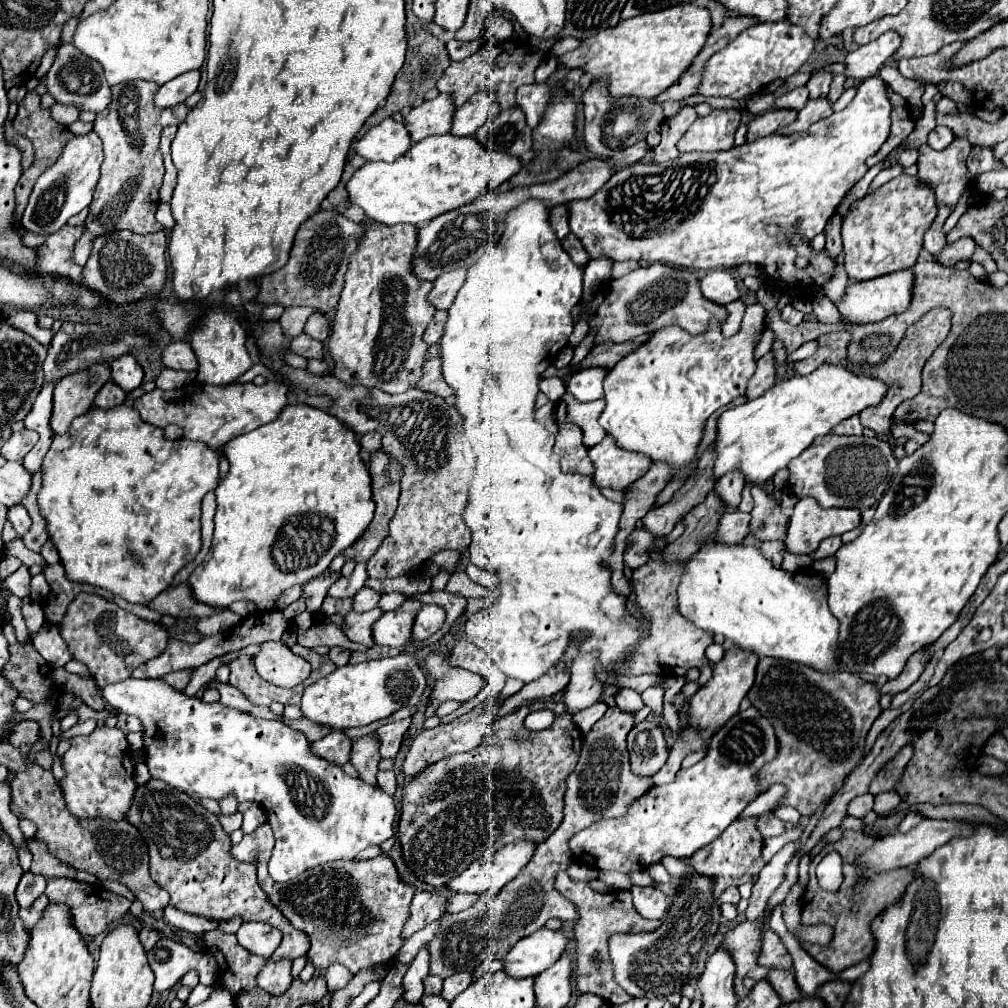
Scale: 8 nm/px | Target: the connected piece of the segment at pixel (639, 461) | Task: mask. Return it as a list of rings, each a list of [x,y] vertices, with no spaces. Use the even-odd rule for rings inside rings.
[[[606,435],[598,445],[590,447],[588,453],[596,467],[592,479],[598,487],[612,487],[624,491],[652,465],[646,455],[616,447],[612,435]]]

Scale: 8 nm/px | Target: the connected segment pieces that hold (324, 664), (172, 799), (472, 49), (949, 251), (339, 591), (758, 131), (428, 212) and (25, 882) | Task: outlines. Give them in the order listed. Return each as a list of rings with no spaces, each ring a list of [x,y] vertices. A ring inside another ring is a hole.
[[[294,645],[294,653],[302,655],[306,661],[312,661],[312,683],[316,683],[316,679],[326,677],[336,669],[336,665],[330,661],[328,655],[318,655],[312,649],[306,649],[302,645]]]
[[[150,779],[134,793],[134,805],[126,819],[140,831],[150,851],[150,875],[170,893],[170,905],[174,909],[194,913],[206,919],[232,919],[264,921],[282,931],[282,943],[271,956],[272,960],[302,957],[310,949],[310,939],[304,931],[294,929],[284,919],[278,907],[272,907],[268,895],[256,879],[256,867],[242,863],[230,855],[230,835],[222,829],[216,815],[208,813],[200,803],[182,791],[168,787],[158,779]]]
[[[450,39],[448,43],[446,43],[446,49],[448,49],[448,55],[450,55],[450,59],[452,61],[460,61],[460,59],[466,59],[466,57],[470,57],[472,53],[476,53],[482,45],[484,45],[486,41],[458,41],[458,39]]]
[[[962,237],[962,239],[958,239],[956,243],[946,245],[944,251],[940,253],[938,261],[940,261],[942,265],[954,265],[954,263],[958,263],[958,261],[968,261],[968,259],[972,259],[976,247],[978,247],[978,245],[976,245],[976,241],[974,241],[972,237]]]
[[[366,561],[358,563],[356,569],[352,571],[350,577],[340,577],[330,589],[328,589],[328,595],[334,595],[334,597],[354,597],[358,593],[358,589],[366,583],[368,579],[368,573],[366,573]]]
[[[774,109],[774,111],[766,111],[762,115],[756,115],[748,125],[746,141],[756,141],[764,135],[772,135],[772,133],[788,127],[790,123],[796,121],[796,115],[798,115],[796,109]]]
[[[432,135],[414,143],[400,159],[392,163],[372,161],[362,165],[348,181],[348,197],[360,205],[372,221],[384,225],[410,223],[420,225],[434,217],[460,209],[476,201],[486,191],[500,187],[522,167],[514,155],[488,151],[478,139],[456,135]]]
[[[24,873],[22,879],[20,879],[20,885],[16,889],[16,899],[20,903],[20,907],[28,907],[38,895],[44,893],[44,877],[42,875],[36,875],[36,873]]]

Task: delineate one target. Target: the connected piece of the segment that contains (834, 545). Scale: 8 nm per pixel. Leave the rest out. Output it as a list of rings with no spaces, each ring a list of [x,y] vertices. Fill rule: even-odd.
[[[838,535],[824,539],[824,541],[820,543],[820,547],[816,549],[814,559],[824,559],[824,557],[828,557],[828,555],[834,555],[834,553],[840,549],[840,545],[842,545],[842,539],[840,539]]]

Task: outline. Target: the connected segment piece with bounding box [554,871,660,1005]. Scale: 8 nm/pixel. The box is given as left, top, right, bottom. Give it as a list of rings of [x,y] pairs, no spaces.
[[[560,871],[556,875],[554,887],[572,903],[576,903],[576,907],[580,909],[580,917],[574,925],[574,939],[576,939],[576,975],[578,975],[578,989],[582,993],[590,991],[600,995],[608,1005],[620,1005],[626,1003],[630,999],[628,993],[624,993],[624,989],[614,981],[612,977],[612,967],[610,967],[610,957],[608,957],[608,947],[606,947],[606,939],[612,933],[618,931],[630,931],[630,933],[640,933],[640,931],[654,931],[656,927],[660,927],[660,921],[650,921],[644,919],[634,903],[632,903],[632,895],[630,891],[608,891],[608,893],[596,893],[588,887],[588,883],[584,881],[572,881],[564,871]]]

